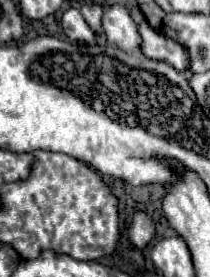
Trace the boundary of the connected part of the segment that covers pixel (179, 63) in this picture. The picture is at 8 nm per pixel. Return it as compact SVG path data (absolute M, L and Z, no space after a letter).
M146 21L140 23L138 29L140 29L140 35L142 35L142 53L148 59L164 61L180 73L190 69L190 53L182 43L162 35L162 33L156 33Z

